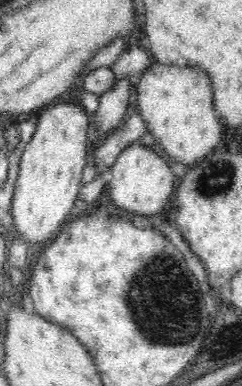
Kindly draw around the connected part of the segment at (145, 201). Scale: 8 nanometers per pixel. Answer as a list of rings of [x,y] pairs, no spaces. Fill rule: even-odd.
[[[128,146],[112,164],[108,177],[108,186],[112,202],[122,212],[134,212],[138,216],[154,216],[162,212],[174,192],[174,174],[171,167],[156,152],[146,146]]]

